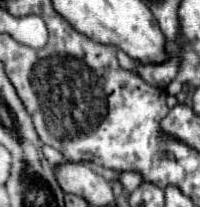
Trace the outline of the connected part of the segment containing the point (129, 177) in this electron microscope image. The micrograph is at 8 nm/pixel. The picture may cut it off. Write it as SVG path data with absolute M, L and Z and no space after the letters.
M127 171L127 173L121 173L119 181L123 183L123 187L125 187L127 191L135 191L135 189L139 187L139 183L141 183L141 177L139 177L139 173Z

